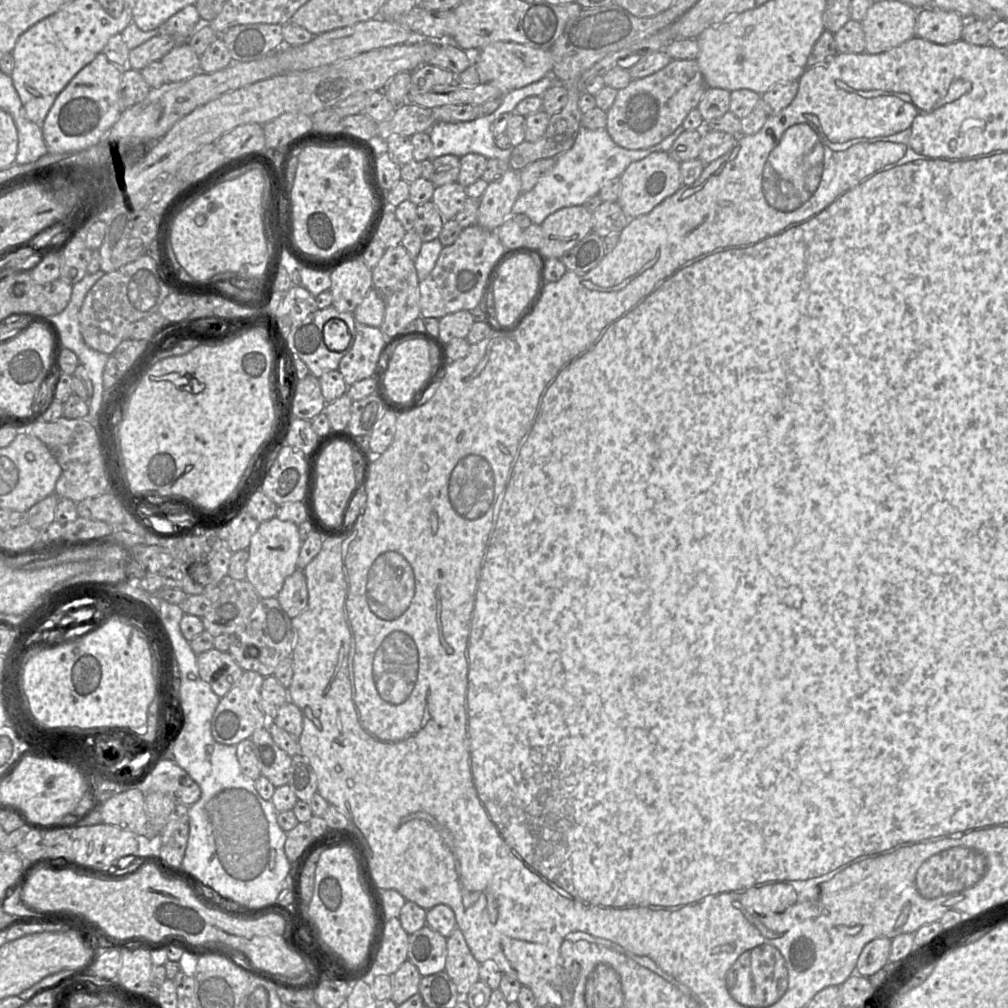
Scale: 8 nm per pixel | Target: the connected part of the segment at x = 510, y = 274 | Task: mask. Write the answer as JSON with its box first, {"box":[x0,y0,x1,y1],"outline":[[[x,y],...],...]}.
{"box":[492,255,536,325],"outline":[[[518,255],[508,260],[494,281],[495,320],[492,323],[509,325],[533,298],[536,285],[536,269],[529,256]]]}

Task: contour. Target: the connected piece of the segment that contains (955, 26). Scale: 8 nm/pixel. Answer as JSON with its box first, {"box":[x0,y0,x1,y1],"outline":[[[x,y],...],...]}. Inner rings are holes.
{"box":[916,9,966,44],"outline":[[[920,9],[916,22],[916,36],[936,44],[950,44],[962,39],[966,21],[953,11]]]}

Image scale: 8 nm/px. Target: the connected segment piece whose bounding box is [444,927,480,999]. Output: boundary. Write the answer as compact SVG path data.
M455 928L446 941L447 957L444 971L455 984L462 998L479 980L480 963L474 958L459 928Z

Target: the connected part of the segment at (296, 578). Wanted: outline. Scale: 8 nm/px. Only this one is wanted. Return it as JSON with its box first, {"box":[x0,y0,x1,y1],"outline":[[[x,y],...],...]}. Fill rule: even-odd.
{"box":[277,569,308,619],"outline":[[[297,569],[286,578],[277,599],[291,619],[304,611],[308,605],[308,588],[302,569]]]}

